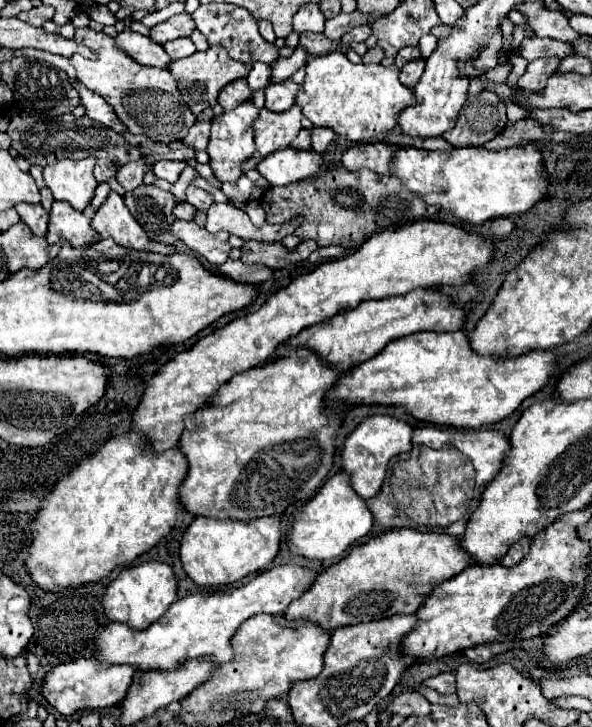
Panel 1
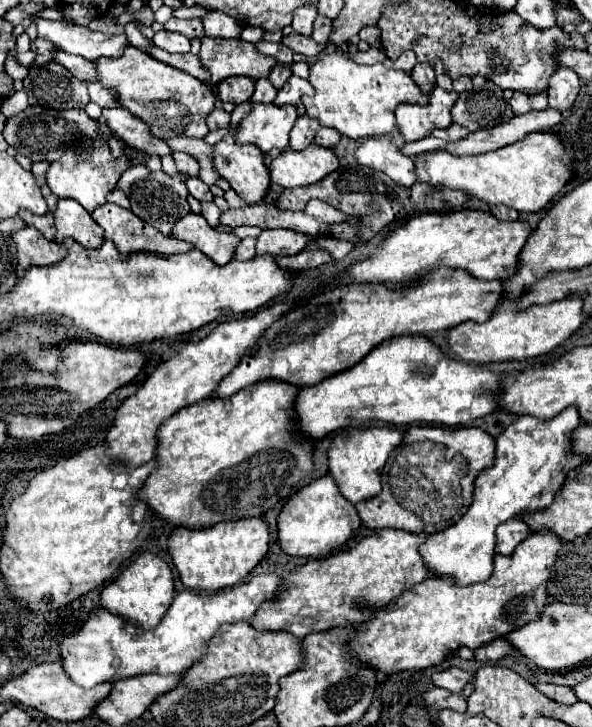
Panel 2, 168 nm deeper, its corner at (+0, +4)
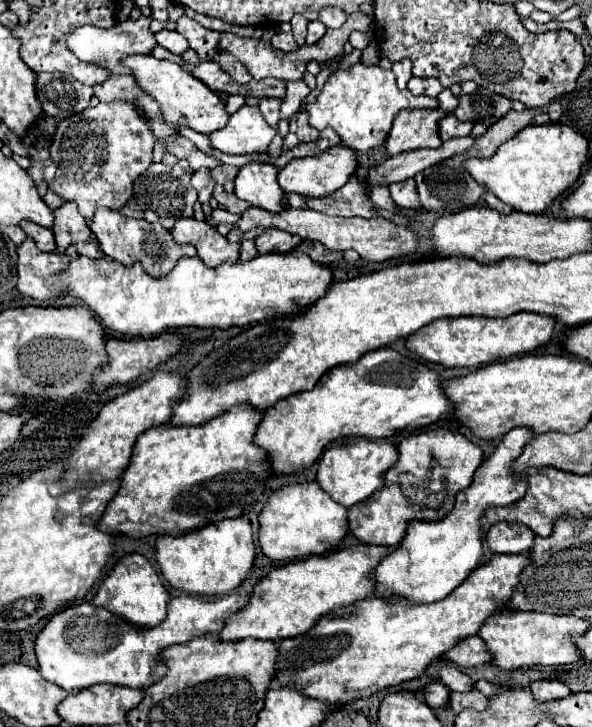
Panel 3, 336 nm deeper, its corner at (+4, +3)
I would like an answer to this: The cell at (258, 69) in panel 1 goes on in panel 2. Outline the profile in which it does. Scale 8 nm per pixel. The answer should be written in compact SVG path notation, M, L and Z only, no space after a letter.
M257 79L255 81L255 93L253 93L251 101L253 103L265 103L265 105L269 105L269 103L273 103L275 95L277 95L277 89L271 85L269 79Z

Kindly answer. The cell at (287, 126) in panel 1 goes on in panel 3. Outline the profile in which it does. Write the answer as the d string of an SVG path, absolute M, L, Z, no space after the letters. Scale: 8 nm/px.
M241 106L225 128L209 134L211 146L225 154L263 154L277 130L265 122L257 106Z

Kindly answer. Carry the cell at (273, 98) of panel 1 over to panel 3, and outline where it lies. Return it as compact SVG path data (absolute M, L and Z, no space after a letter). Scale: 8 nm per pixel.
M295 80L295 82L287 82L287 94L281 100L281 118L289 118L291 114L295 114L301 104L305 102L305 98L309 96L309 86L303 80Z

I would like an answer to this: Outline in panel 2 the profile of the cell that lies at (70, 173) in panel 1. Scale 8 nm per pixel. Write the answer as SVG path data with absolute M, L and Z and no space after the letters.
M97 137L97 145L93 147L91 153L77 153L77 151L65 151L61 155L59 161L51 163L49 171L47 171L47 185L49 189L57 195L57 197L69 197L69 199L77 199L89 213L107 203L107 195L117 189L117 181L123 175L123 171L131 165L129 161L129 151L127 145L123 147L121 157L113 157L111 149L109 149L109 141L107 137Z

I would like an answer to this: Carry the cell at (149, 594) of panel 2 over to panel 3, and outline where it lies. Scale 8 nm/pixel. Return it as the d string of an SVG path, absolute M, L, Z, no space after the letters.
M141 554L123 556L115 564L115 568L107 574L107 578L101 582L101 586L93 598L95 606L101 606L101 608L121 616L123 620L127 620L139 628L153 628L153 626L161 624L165 620L167 602L169 602L169 592L165 590L153 564Z

